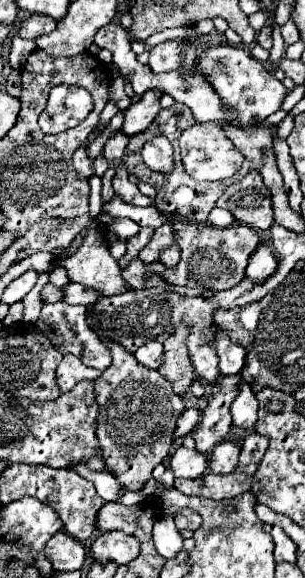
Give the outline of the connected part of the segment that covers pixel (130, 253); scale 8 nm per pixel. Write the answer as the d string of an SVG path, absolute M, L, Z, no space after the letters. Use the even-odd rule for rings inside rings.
M150 227L140 229L140 233L128 241L128 251L126 251L124 259L120 259L120 265L122 265L122 267L126 267L132 259L136 259L136 257L138 257L138 253L140 253L148 243L150 243L152 235L154 235L154 229L150 229Z

